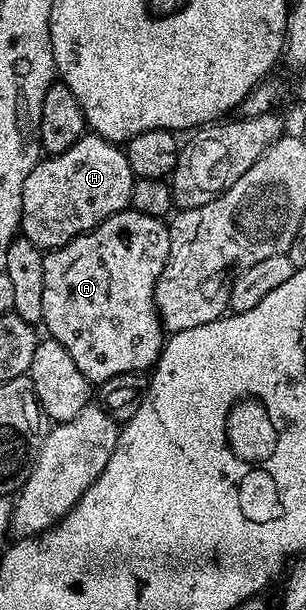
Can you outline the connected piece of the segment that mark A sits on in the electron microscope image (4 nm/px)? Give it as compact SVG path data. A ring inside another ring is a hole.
M132 208L121 210L94 230L80 234L66 246L50 250L43 264L43 316L48 337L54 338L67 352L83 376L91 384L111 380L111 376L140 374L152 371L161 349L165 347L166 331L157 315L155 284L169 259L169 228L162 219L147 216Z

